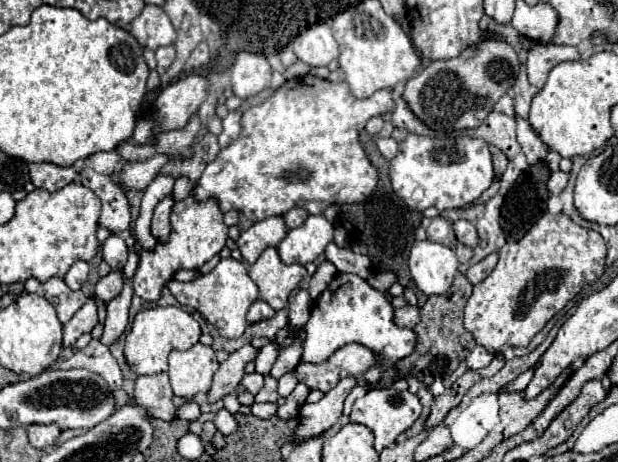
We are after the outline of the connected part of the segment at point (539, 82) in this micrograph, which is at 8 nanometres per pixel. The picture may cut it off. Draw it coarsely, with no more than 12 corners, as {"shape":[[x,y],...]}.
{"shape":[[537,43],[527,57],[529,83],[541,89],[549,71],[581,59],[577,47]]}

